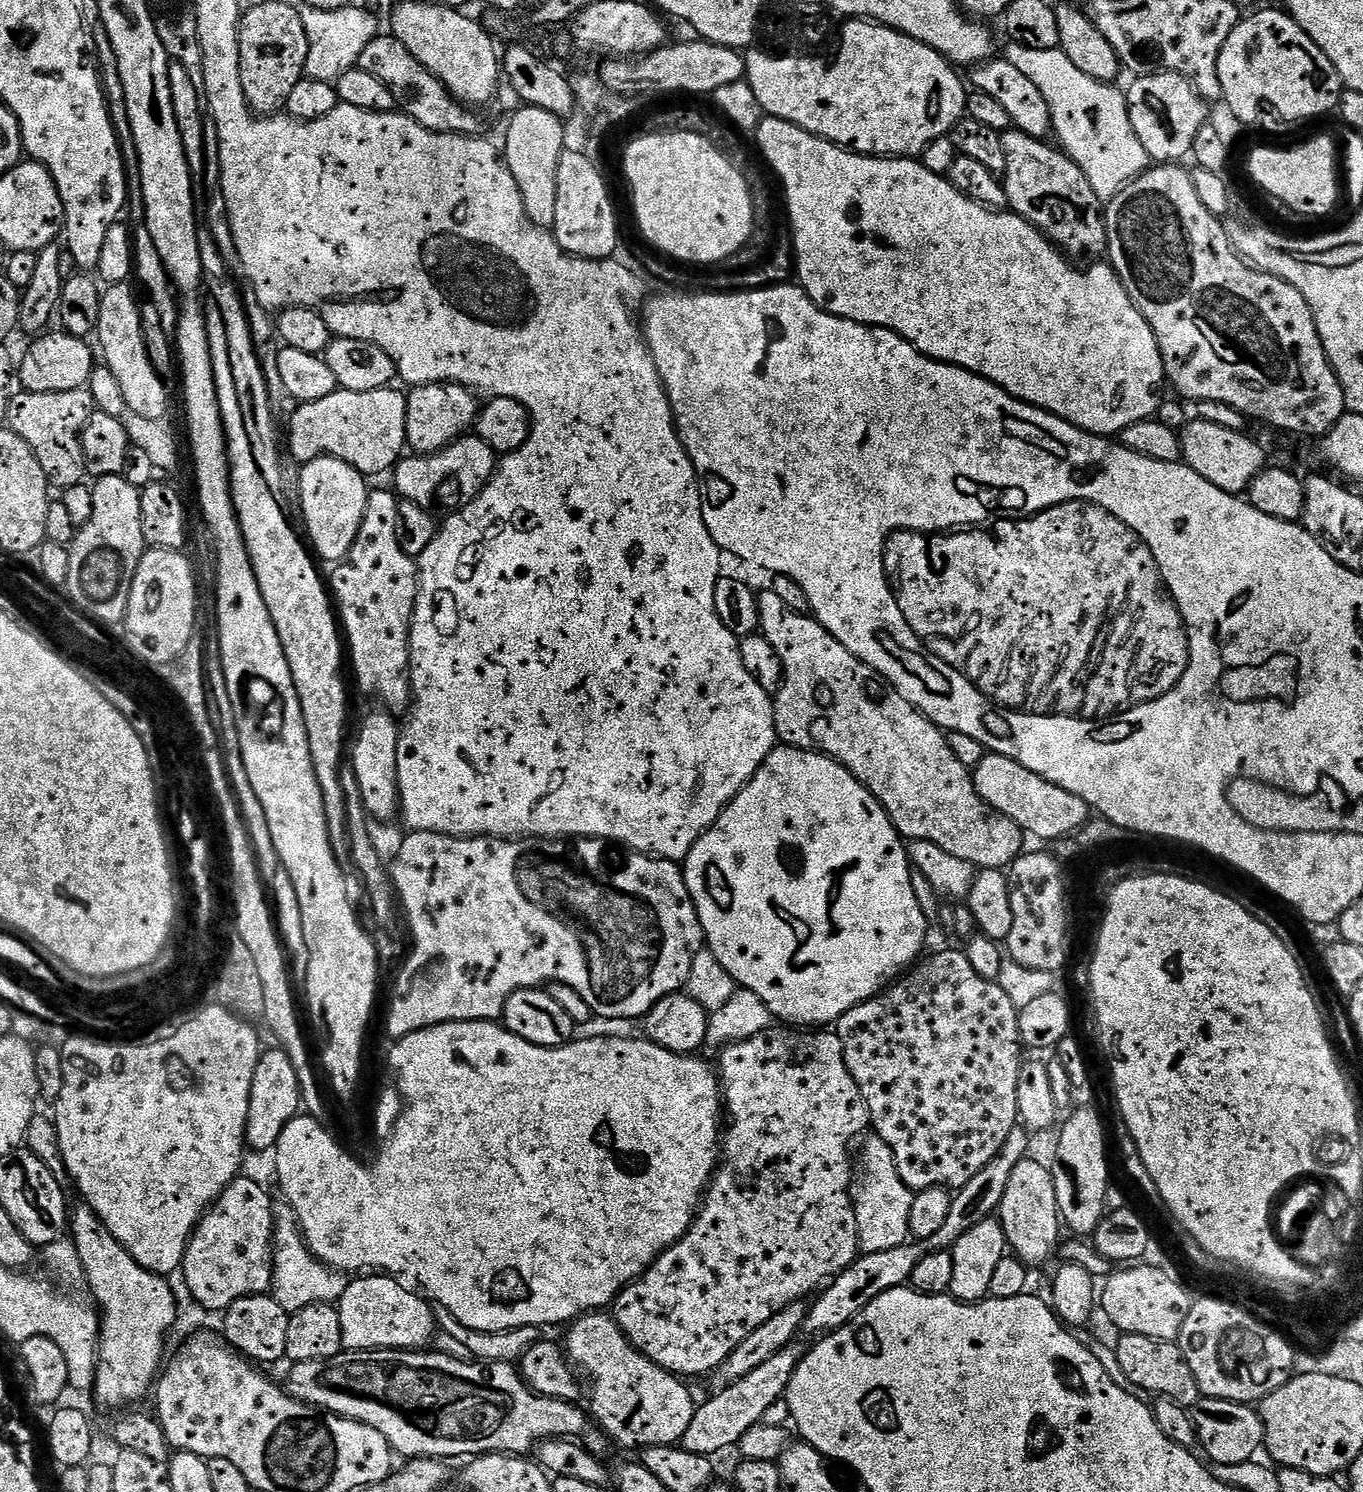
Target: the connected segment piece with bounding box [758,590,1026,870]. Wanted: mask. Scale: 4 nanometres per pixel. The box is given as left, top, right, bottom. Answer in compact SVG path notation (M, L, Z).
M764 590L764 593L761 591L758 599L760 602L760 632L770 642L770 646L774 646L778 658L782 658L784 667L784 681L774 693L776 705L774 722L779 743L789 748L805 748L807 752L823 752L825 756L831 756L833 760L837 760L850 774L854 774L854 778L858 778L858 782L862 782L862 786L866 786L870 790L870 794L874 794L874 798L884 807L886 814L892 819L892 825L896 827L896 831L905 841L934 842L934 846L942 846L942 850L946 850L946 854L954 854L954 858L962 858L966 862L970 862L972 867L977 870L981 868L1007 869L1012 861L1025 851L1026 833L1014 821L1006 818L1006 814L994 810L994 806L990 806L980 797L972 781L972 772L966 766L962 766L962 762L958 762L958 758L954 758L954 750L950 750L948 737L942 729L933 720L923 716L910 701L898 695L883 679L877 678L875 670L869 664L863 664L854 654L850 654L850 650L846 650L846 646L839 644L811 615L792 612L782 602L782 598L778 598L778 594L774 594L771 590Z

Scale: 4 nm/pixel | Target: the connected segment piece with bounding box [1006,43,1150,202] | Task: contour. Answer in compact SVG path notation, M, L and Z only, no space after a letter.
M1013 43L1007 47L1010 66L1022 70L1022 74L1042 90L1042 98L1046 98L1046 106L1050 106L1052 132L1060 139L1059 147L1080 167L1082 174L1086 174L1099 200L1112 200L1130 180L1148 171L1146 146L1138 142L1138 134L1134 134L1134 126L1130 126L1128 98L1121 89L1119 92L1111 83L1082 74L1059 48L1034 50Z

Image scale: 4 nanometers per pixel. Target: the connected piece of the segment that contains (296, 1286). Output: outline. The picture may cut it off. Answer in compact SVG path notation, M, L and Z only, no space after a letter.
M287 1206L277 1207L276 1235L274 1237L274 1259L272 1261L272 1287L276 1301L288 1313L302 1310L302 1306L311 1304L331 1304L339 1301L344 1293L346 1276L343 1272L333 1270L312 1254L304 1243L304 1234L296 1223L296 1216Z

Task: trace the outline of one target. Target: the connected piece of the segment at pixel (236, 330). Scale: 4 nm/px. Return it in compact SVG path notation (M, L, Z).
M206 226L198 231L198 254L202 256L203 287L208 288L211 303L218 306L218 314L222 314L222 322L226 326L226 342L230 349L230 370L234 374L234 383L238 389L238 402L242 405L242 422L246 422L246 434L250 438L250 447L254 450L254 462L258 462L258 470L262 470L262 478L266 478L266 486L279 493L285 487L280 469L282 453L282 436L276 433L278 416L271 410L271 394L268 393L264 368L260 365L254 338L250 330L247 310L241 296L241 289L233 278L226 278L230 271L229 261L220 253L221 245L210 242L210 234L206 234Z

